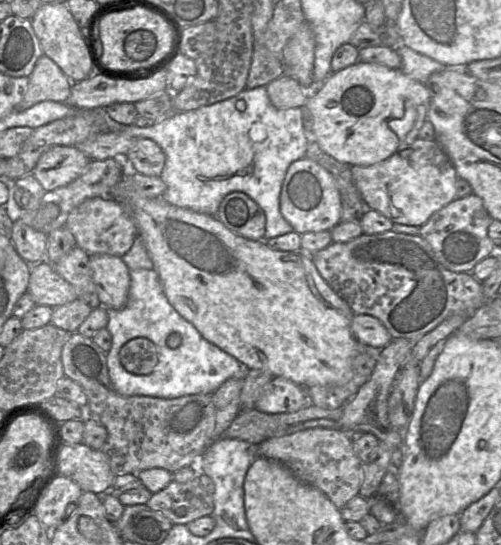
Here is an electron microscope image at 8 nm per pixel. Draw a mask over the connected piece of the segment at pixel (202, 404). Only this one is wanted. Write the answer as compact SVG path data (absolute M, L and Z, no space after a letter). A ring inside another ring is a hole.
M78 332L72 333L61 353L64 374L78 383L87 397L86 416L93 416L102 424L108 433L101 451L108 459L112 472L118 475L134 474L152 469L162 468L175 473L184 467L198 467L204 451L212 444L211 436L215 428L215 407L212 395L187 395L174 399L149 396L121 396L112 387L106 353L91 338Z

